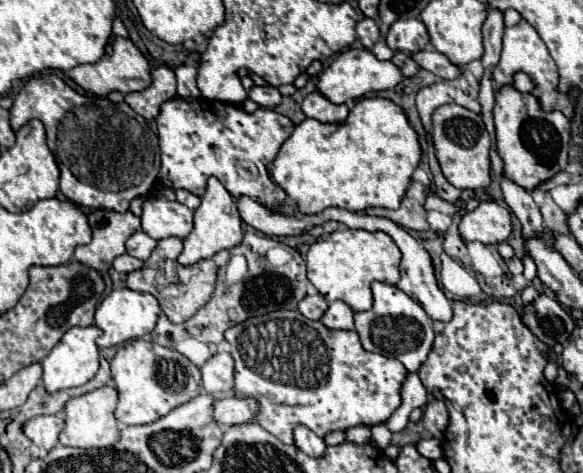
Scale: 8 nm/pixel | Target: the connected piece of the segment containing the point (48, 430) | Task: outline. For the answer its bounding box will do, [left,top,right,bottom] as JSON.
[24,415,64,449]

